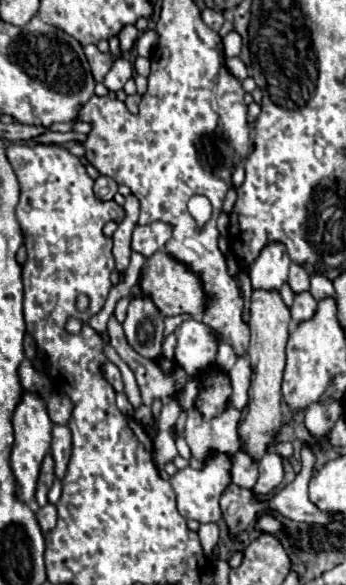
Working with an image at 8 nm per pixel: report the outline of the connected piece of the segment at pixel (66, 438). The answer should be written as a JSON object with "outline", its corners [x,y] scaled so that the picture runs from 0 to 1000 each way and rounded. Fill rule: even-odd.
{"outline":[[[153,728],[147,773],[159,783],[159,814],[176,821],[194,807],[194,793],[205,783],[205,738],[194,728]]]}

